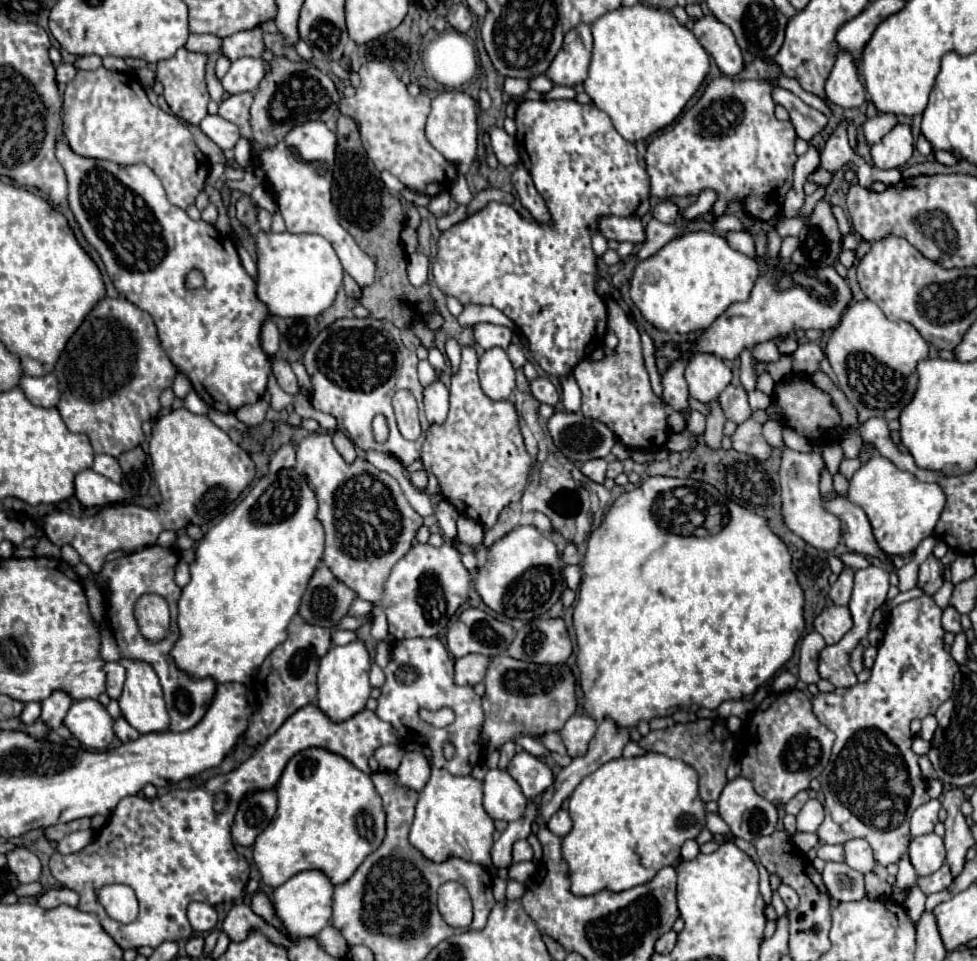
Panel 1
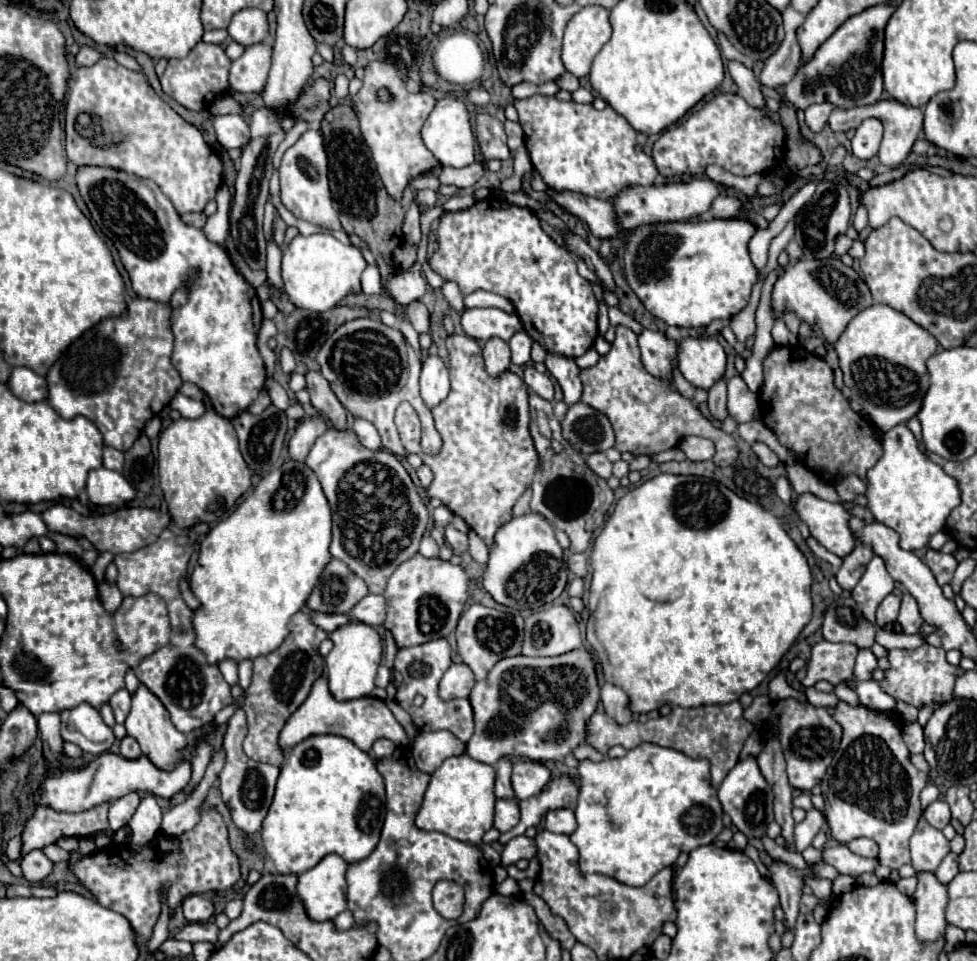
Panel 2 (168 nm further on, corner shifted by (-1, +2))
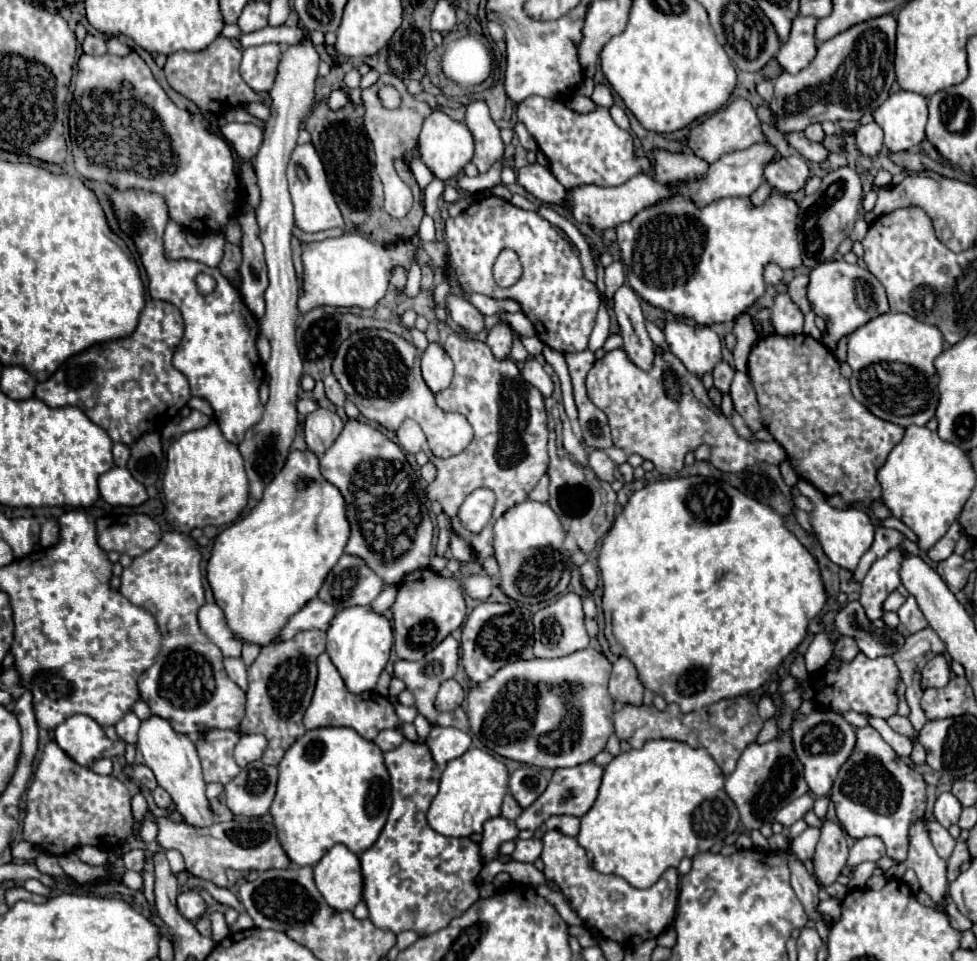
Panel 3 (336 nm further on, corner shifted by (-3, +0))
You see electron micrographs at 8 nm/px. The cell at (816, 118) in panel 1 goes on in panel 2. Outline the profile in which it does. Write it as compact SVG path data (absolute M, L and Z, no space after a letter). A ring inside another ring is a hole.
M880 100L876 104L864 107L854 107L848 110L834 110L830 114L830 120L828 120L828 126L834 130L834 132L844 132L849 129L857 128L864 119L869 117L878 118L882 124L884 124L884 140L888 140L888 156L880 156L880 162L886 164L886 166L898 166L906 160L906 156L910 154L910 148L914 144L914 140L918 138L920 130L922 130L922 110L920 108L914 108L914 106L908 106L908 104L902 104L898 100ZM838 112L838 114L836 114ZM843 122L843 128L840 128L840 124Z

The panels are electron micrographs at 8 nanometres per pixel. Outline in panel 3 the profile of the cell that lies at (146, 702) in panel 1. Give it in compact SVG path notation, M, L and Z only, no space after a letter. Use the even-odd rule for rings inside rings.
M152 714L150 718L142 720L138 730L138 742L136 746L144 754L144 764L152 768L158 784L172 796L176 810L184 816L186 824L192 826L210 826L212 824L212 810L208 808L208 798L204 794L206 784L202 780L200 770L200 758L196 752L196 744L190 736L178 734L166 718L160 718Z

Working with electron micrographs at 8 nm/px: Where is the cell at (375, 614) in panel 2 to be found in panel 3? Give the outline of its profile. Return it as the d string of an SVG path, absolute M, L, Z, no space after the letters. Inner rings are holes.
M384 586L384 590L370 604L372 612L390 618L390 606L392 606L392 602L396 598L396 590L398 590L398 586Z

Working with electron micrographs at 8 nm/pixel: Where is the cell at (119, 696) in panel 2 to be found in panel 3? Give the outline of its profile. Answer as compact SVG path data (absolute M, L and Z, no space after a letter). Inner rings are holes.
M128 712L128 714L124 714L124 718L116 724L116 732L118 732L118 736L120 736L124 742L134 744L134 742L136 742L136 730L138 730L138 726L140 726L138 716L136 716L134 712Z

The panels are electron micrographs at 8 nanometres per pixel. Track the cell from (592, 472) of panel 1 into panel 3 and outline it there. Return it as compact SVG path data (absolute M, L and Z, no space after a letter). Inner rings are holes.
M592 450L590 452L590 468L596 472L596 476L604 482L614 482L614 468L616 464L608 458L604 450Z

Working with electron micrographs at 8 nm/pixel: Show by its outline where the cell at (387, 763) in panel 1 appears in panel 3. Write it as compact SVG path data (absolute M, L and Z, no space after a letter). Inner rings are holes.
M396 728L396 730L382 730L382 732L376 736L374 742L378 744L378 748L380 748L382 752L388 752L388 750L398 748L398 746L402 744L402 740L404 740L404 736L402 736L400 728Z

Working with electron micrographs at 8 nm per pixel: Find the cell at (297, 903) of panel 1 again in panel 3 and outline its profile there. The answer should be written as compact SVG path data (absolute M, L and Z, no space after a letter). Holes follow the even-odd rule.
M336 844L314 866L314 882L332 910L352 912L362 898L358 856L346 846Z

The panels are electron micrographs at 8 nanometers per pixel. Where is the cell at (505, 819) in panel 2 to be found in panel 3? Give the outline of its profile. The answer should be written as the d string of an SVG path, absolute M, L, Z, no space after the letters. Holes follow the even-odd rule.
M504 816L490 818L484 824L484 840L480 842L482 860L490 862L490 860L498 858L498 846L502 842L516 840L516 836L518 836L518 828L516 828L516 824L512 820L504 818Z

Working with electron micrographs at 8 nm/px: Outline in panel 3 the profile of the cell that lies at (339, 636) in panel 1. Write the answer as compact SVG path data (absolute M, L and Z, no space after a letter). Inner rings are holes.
M326 652L318 656L316 664L318 664L318 682L316 682L312 702L304 714L306 730L324 728L324 726L346 726L346 728L354 728L362 738L374 740L380 730L392 730L400 724L400 720L394 712L394 706L388 702L388 698L384 698L376 692L364 692L360 696L350 694Z

